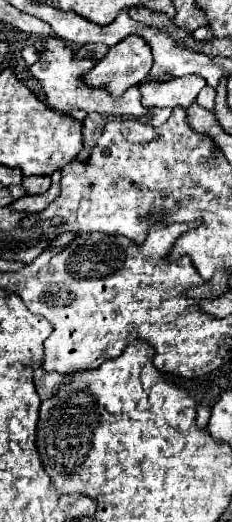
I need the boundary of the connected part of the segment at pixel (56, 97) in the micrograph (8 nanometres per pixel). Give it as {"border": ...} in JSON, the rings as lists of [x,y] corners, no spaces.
{"border":[[[48,39],[44,45],[44,51],[40,51],[40,59],[30,67],[30,73],[40,81],[44,93],[46,93],[46,101],[52,109],[60,111],[60,113],[72,113],[78,109],[84,109],[86,113],[108,113],[108,115],[116,115],[116,117],[130,117],[130,119],[142,119],[148,115],[148,107],[142,107],[142,93],[140,93],[140,85],[130,87],[122,97],[114,99],[110,97],[104,89],[94,89],[86,83],[82,83],[82,73],[88,71],[90,67],[94,67],[94,61],[82,59],[76,61],[72,59],[72,49],[60,41],[60,39]]]}

